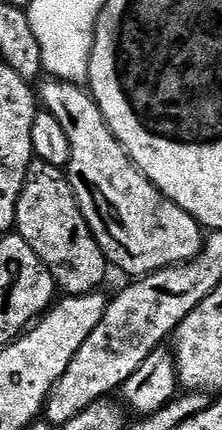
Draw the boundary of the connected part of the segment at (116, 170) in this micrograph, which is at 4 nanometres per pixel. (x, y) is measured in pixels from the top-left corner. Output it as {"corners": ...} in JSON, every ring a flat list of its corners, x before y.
{"corners":[[50,77,44,78,39,85,38,102,61,121,69,137,67,180,108,264,131,275,127,277,142,277,198,257,203,250,204,228,168,195,161,193,135,166,121,141,117,141,109,129,90,90]]}

